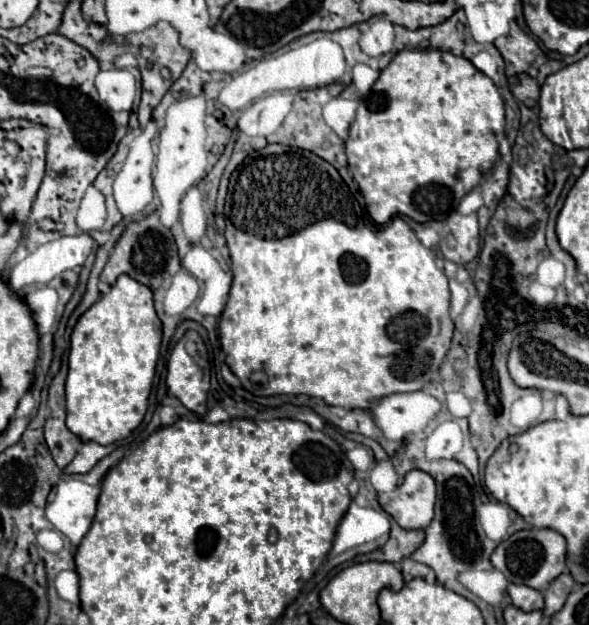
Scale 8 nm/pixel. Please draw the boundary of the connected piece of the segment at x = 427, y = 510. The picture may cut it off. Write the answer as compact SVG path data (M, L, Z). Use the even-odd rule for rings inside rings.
M409 471L399 491L379 495L381 507L403 529L427 529L435 517L435 501L435 481L423 471Z

